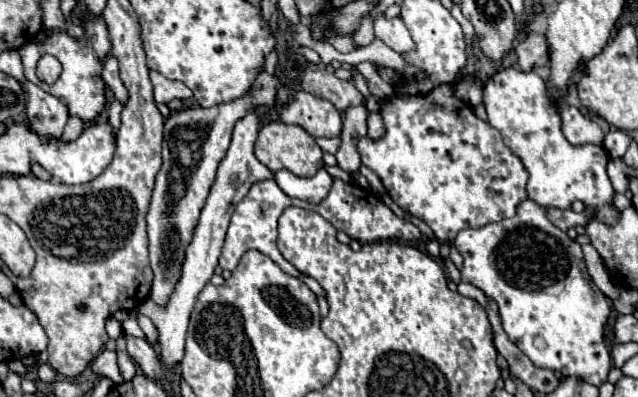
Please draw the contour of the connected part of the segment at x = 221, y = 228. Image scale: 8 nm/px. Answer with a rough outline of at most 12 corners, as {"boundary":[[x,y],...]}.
{"boundary":[[259,114],[235,124],[165,306],[139,312],[179,370],[189,314],[215,272],[229,216],[273,172],[255,158]]}

